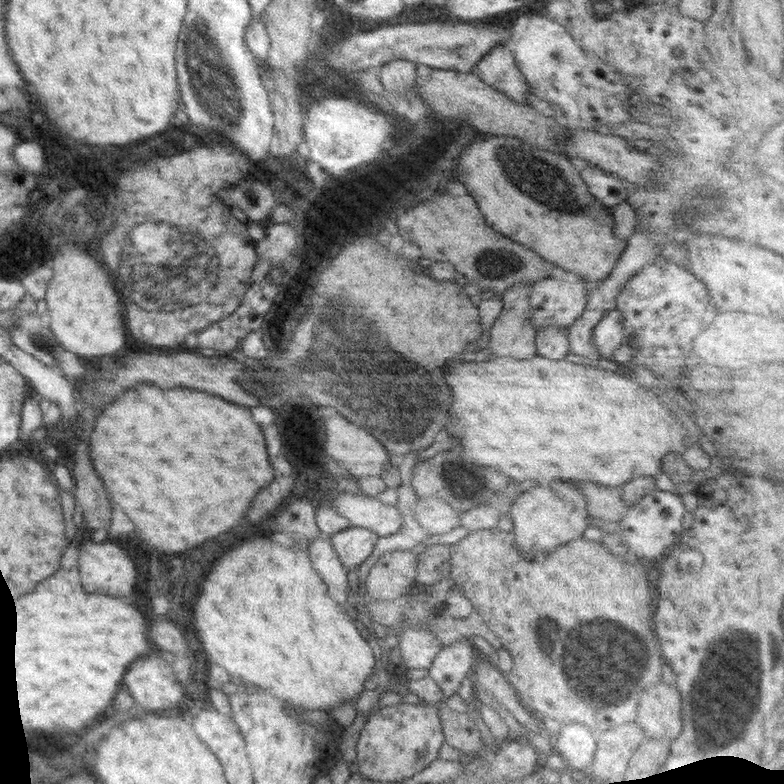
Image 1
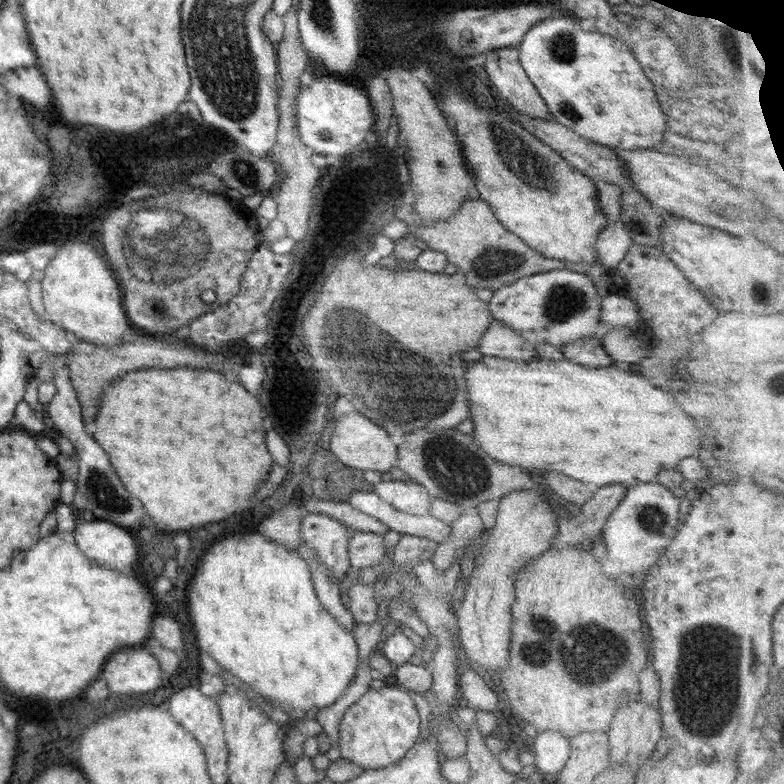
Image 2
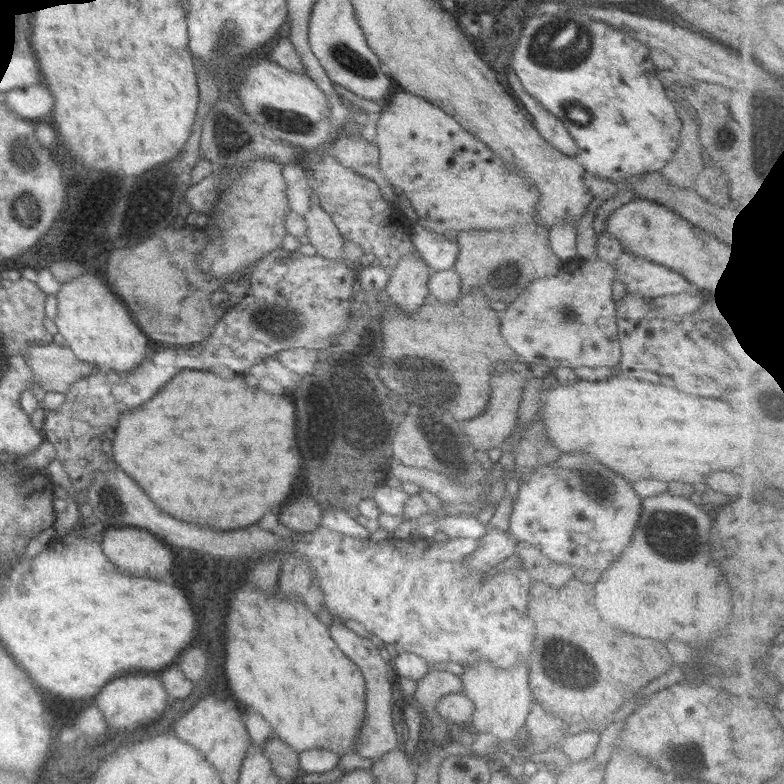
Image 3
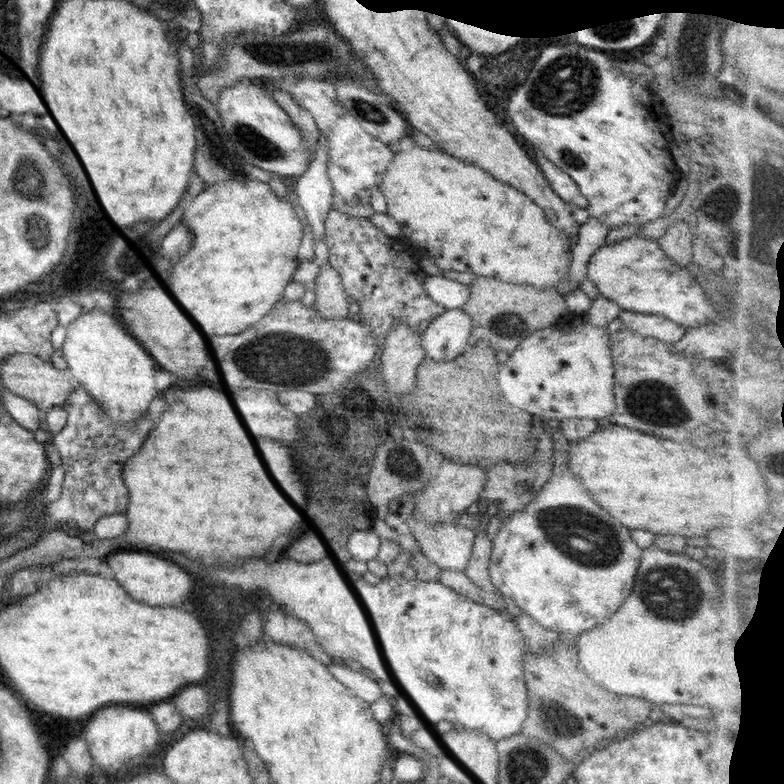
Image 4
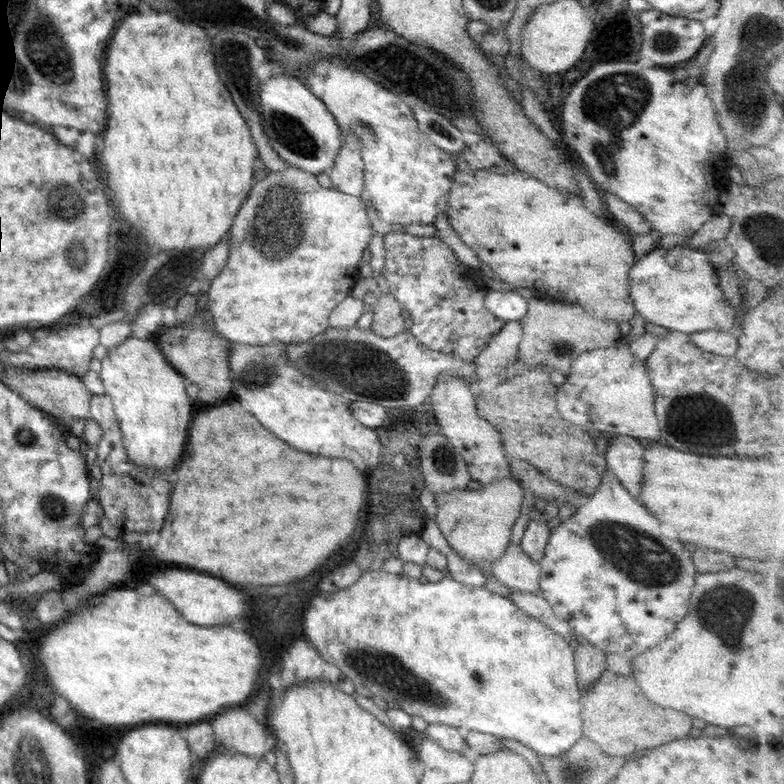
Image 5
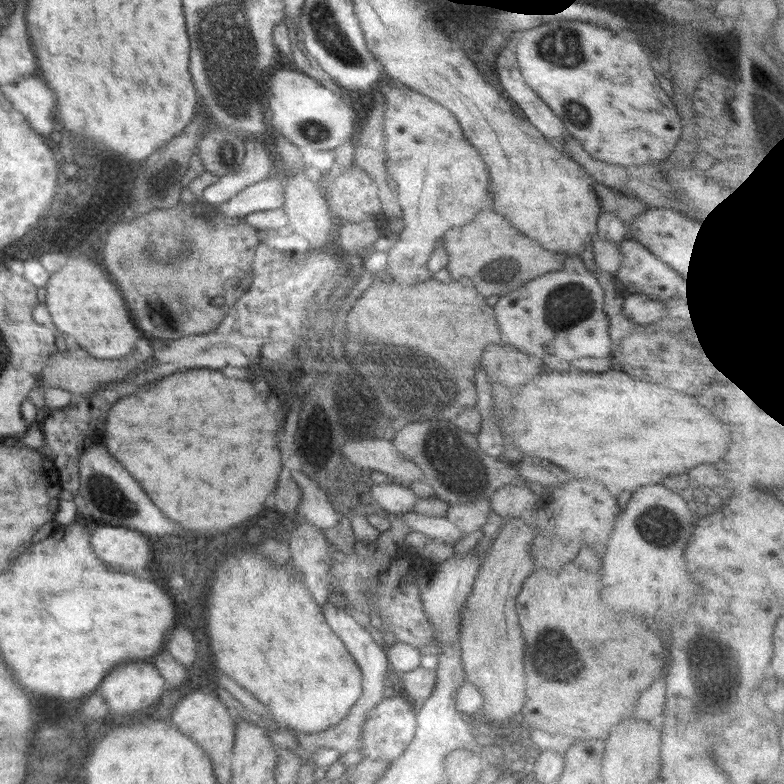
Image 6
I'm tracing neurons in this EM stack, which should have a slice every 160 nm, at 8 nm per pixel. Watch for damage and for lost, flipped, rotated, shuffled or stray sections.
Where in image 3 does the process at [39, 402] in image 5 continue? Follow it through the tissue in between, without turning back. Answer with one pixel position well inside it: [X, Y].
[55, 367]

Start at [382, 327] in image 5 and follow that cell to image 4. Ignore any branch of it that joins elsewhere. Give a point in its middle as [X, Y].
[331, 300]

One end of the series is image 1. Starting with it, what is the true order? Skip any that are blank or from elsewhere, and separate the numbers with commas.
1, 2, 6, 3, 4, 5

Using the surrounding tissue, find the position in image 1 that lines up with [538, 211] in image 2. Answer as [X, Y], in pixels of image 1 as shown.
[538, 218]

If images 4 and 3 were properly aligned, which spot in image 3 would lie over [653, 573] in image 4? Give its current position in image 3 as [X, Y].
[669, 523]

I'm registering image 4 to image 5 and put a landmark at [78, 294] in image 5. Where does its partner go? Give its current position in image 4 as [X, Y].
[41, 283]

